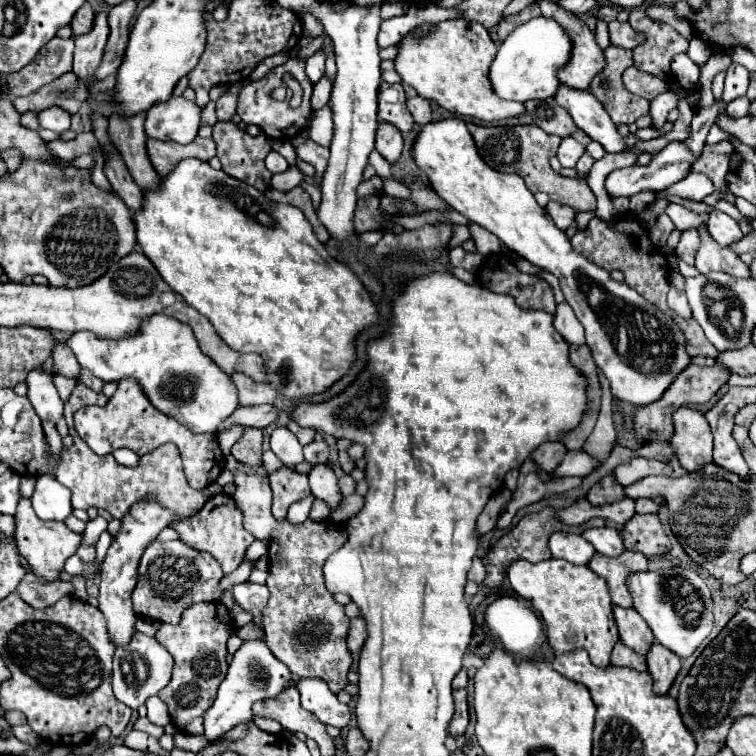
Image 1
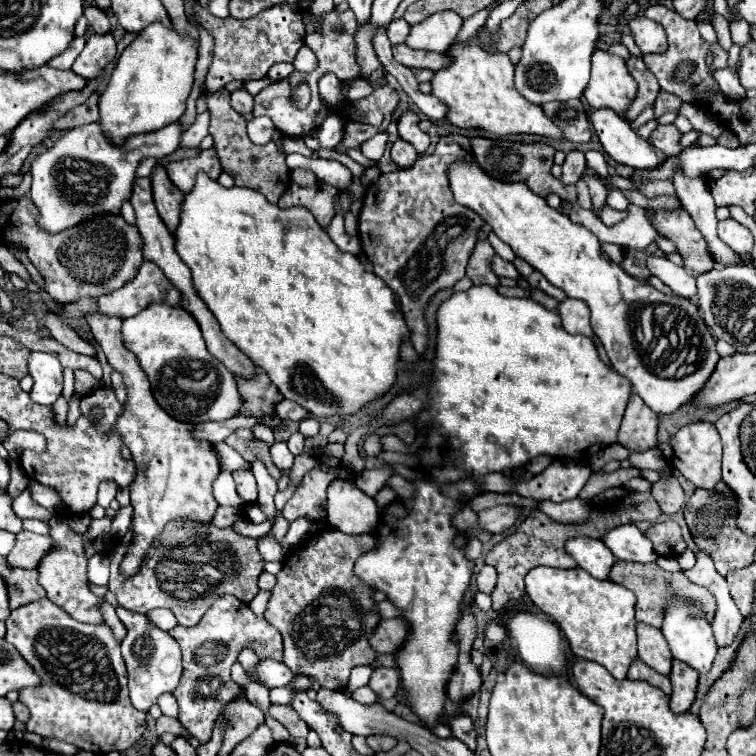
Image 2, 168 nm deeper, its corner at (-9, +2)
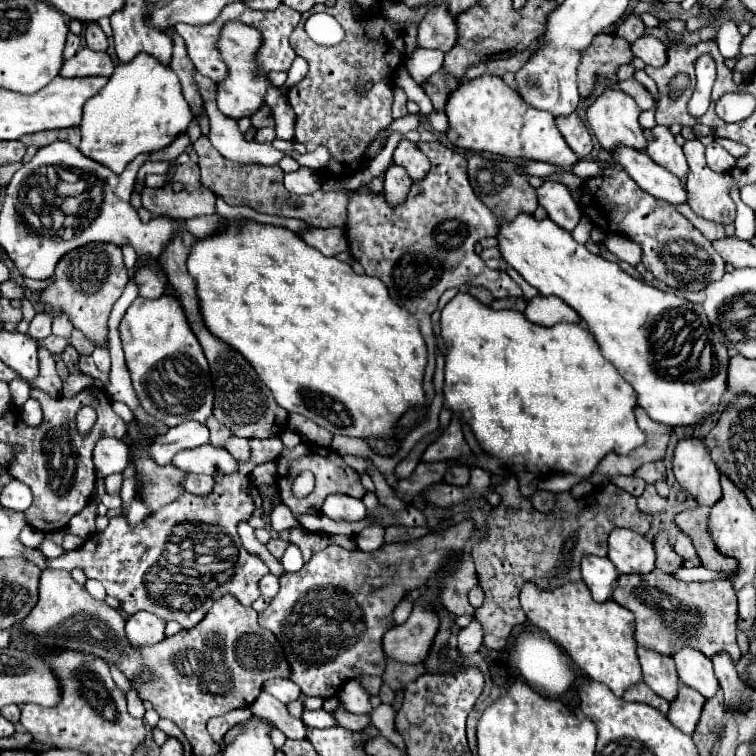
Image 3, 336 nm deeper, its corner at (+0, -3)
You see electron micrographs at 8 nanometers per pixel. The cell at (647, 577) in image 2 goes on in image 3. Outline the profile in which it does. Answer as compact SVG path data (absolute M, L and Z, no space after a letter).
M655 568L649 574L621 574L613 600L635 614L635 640L643 648L671 656L683 646L695 646L705 656L729 652L733 662L741 652L737 646L737 596L731 580L681 582Z

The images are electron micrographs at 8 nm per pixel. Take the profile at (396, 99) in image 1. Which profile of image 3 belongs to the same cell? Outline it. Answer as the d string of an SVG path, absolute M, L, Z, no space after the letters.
M409 140L399 142L399 146L393 152L393 162L403 166L413 180L421 180L429 168L427 156Z

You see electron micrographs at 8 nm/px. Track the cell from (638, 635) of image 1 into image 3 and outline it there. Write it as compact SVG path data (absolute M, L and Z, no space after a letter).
M637 646L637 656L647 686L655 694L671 702L677 696L677 688L679 688L675 662L671 660L671 656L663 656L659 652L653 652L649 648L639 648L639 646Z

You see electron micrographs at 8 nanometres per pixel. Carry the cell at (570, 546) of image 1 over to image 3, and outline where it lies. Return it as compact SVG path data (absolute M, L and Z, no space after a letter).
M583 556L581 560L581 576L591 590L597 602L605 602L611 598L615 580L619 576L617 568L611 564L609 558L601 556Z

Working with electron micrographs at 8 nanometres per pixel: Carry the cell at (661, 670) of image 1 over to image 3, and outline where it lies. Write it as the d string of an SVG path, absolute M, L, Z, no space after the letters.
M679 684L679 694L675 696L667 718L681 732L693 734L703 704L705 704L705 700L703 700L703 696L699 692L695 692L687 684Z

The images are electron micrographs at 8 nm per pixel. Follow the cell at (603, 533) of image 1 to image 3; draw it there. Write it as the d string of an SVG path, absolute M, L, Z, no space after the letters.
M615 528L609 534L609 560L615 564L615 568L623 574L647 574L655 568L655 550L645 536Z

